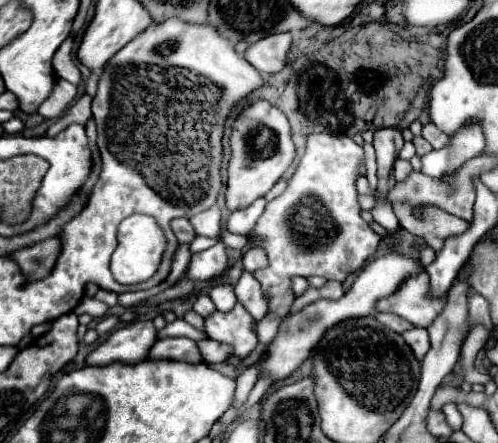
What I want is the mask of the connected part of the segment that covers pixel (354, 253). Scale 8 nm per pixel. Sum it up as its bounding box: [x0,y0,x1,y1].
[248,133,380,319]

